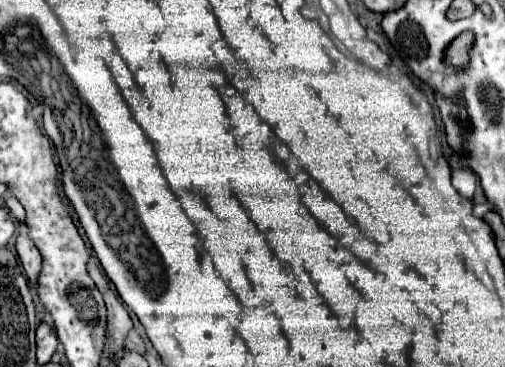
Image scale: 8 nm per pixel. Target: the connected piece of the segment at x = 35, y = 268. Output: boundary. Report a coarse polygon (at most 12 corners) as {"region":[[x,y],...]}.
{"region":[[20,221],[16,251],[30,279],[42,267],[42,257],[28,237],[28,225]]}

